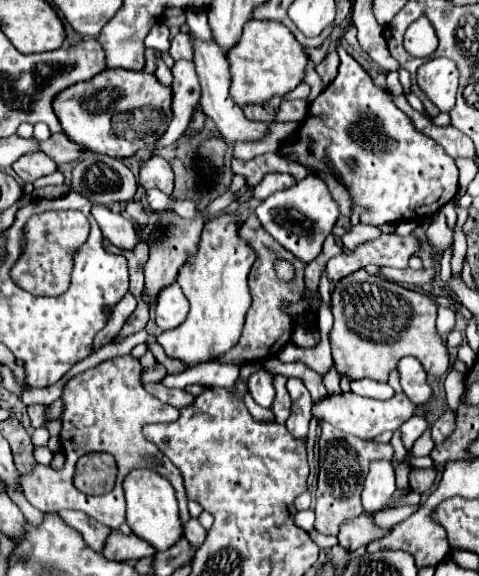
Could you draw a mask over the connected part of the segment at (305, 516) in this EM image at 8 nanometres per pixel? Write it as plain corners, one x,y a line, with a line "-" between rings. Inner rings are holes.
311,509
299,511
295,515
295,525
301,527
301,529
305,529
305,531
313,531
313,523
315,523
315,513

